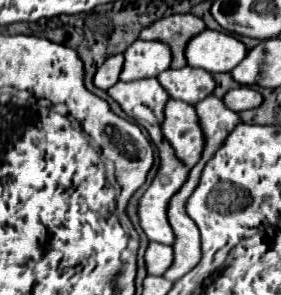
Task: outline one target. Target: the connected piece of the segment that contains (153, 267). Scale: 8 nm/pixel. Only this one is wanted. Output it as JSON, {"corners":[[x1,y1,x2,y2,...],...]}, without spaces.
{"corners":[[151,242,147,252,145,252,145,262,147,262,147,272,151,276,163,276,165,270,171,266,173,260,173,248,165,244]]}

